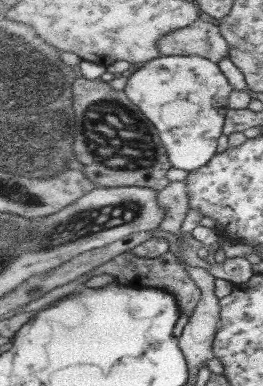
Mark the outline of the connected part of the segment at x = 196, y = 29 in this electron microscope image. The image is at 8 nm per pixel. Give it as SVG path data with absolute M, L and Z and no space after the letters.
M200 17L195 23L161 37L160 56L202 56L215 64L230 54L220 28Z

